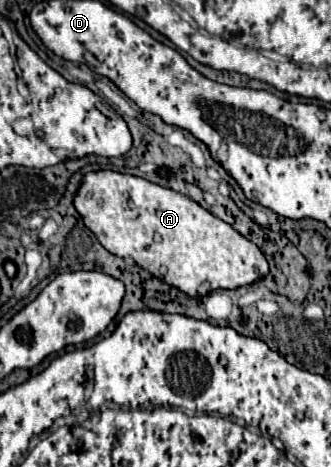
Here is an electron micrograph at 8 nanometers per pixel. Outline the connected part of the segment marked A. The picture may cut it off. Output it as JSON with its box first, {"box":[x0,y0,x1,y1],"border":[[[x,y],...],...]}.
{"box":[73,169,269,297],"border":[[[107,169],[91,171],[81,179],[81,185],[73,197],[73,205],[83,217],[83,223],[95,233],[95,237],[107,251],[117,257],[131,257],[139,267],[143,267],[157,279],[181,289],[189,297],[207,295],[211,289],[237,289],[243,285],[251,285],[269,273],[267,259],[253,241],[245,239],[229,223],[211,215],[187,195],[181,195],[147,179]]]}

